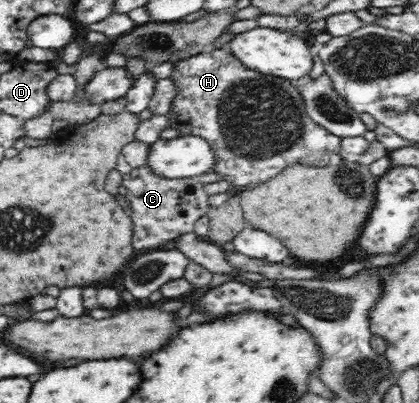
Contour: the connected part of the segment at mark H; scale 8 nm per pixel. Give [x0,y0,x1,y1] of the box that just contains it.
[167,48,341,193]

